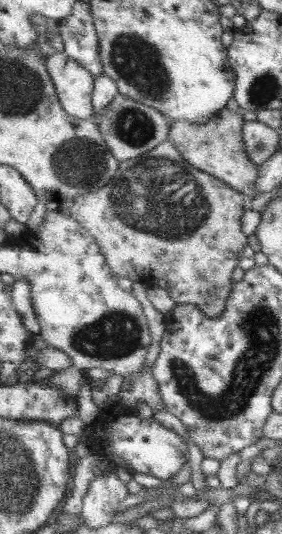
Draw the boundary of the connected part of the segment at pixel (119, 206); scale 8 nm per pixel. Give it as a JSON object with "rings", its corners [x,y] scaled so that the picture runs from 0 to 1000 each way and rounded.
{"rings":[[[603,260],[514,292],[436,301],[415,330],[390,339],[383,348],[372,348],[348,360],[277,369],[262,375],[262,386],[248,391],[252,404],[273,410],[277,418],[305,423],[333,444],[344,446],[344,451],[358,455],[362,468],[372,470],[387,494],[401,500],[404,513],[415,513],[422,519],[447,517],[472,526],[504,528],[514,536],[560,534],[574,539],[589,539],[589,543],[603,545],[603,551],[628,567],[706,569],[730,582],[734,590],[766,596],[787,594],[787,590],[801,586],[816,552],[830,547],[830,534],[837,534],[830,526],[830,506],[851,498],[858,472],[865,464],[872,464],[872,459],[883,457],[879,442],[872,442],[865,431],[858,431],[858,408],[865,408],[865,397],[876,393],[879,378],[879,367],[858,361],[858,358],[830,354],[812,341],[691,313],[684,305],[642,288],[624,268]]]}

